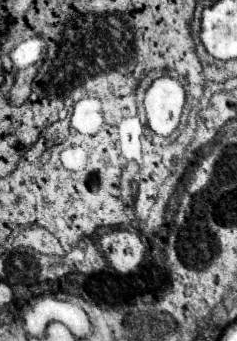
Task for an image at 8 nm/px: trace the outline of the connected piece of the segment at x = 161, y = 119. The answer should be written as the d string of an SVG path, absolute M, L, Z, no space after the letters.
M172 76L156 78L144 96L148 126L158 136L170 136L180 122L184 110L184 88Z

